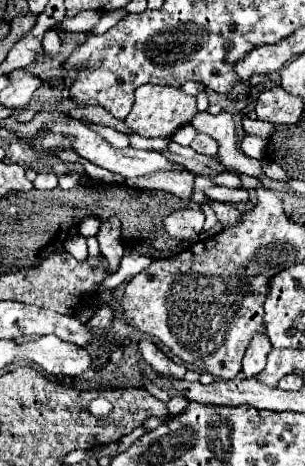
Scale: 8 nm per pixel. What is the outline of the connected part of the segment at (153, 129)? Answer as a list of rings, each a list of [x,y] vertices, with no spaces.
[[[142,85],[134,93],[134,109],[126,117],[126,125],[142,137],[170,137],[178,127],[190,123],[196,111],[196,97],[170,85]]]

